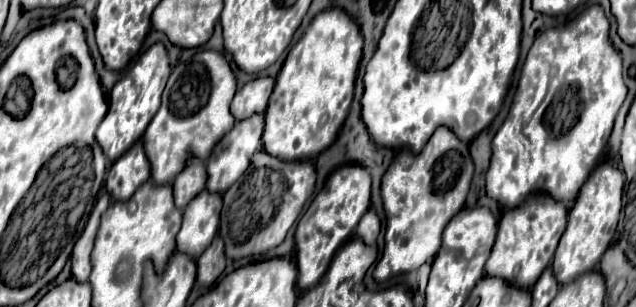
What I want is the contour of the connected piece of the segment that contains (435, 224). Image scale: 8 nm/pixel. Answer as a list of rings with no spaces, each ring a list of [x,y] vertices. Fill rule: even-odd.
[[[439,127],[419,155],[401,151],[393,159],[381,183],[387,227],[383,257],[373,271],[373,279],[377,283],[399,273],[415,271],[437,255],[445,225],[465,205],[471,177],[473,161],[469,145],[459,141],[447,127]]]

